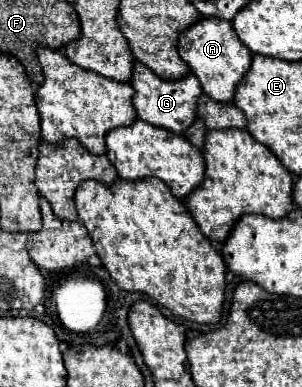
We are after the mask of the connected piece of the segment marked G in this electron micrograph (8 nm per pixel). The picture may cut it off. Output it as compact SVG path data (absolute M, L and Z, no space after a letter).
M134 62L134 70L132 70L132 78L130 78L130 86L134 88L134 96L132 96L132 106L136 110L136 116L152 126L160 126L166 128L174 134L182 134L196 118L196 100L202 94L200 82L194 74L188 74L180 80L162 80L160 76L156 76L150 68L146 68L140 62Z

